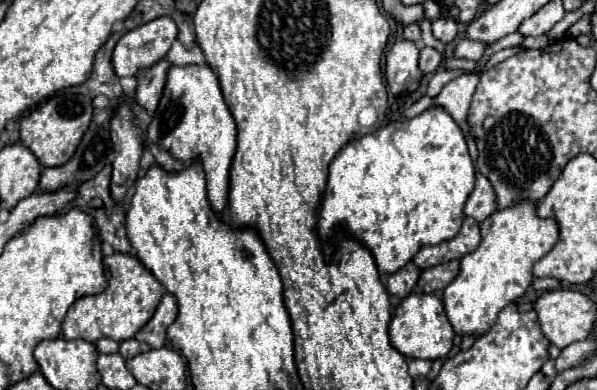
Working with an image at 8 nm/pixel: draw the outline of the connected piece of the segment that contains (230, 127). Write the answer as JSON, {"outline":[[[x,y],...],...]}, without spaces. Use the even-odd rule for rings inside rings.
{"outline":[[[171,65],[167,71],[167,83],[163,97],[147,129],[145,147],[151,149],[155,163],[167,171],[181,171],[185,165],[193,163],[195,157],[201,159],[207,175],[207,193],[215,213],[225,209],[225,197],[229,191],[229,165],[235,155],[237,127],[231,111],[223,99],[219,77],[207,65]]]}

